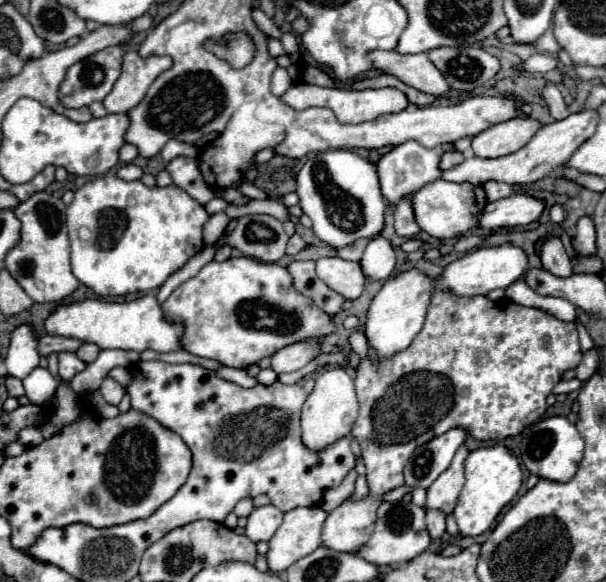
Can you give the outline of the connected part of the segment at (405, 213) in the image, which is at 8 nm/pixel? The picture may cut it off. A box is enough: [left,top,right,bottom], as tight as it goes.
[394,193,420,239]

